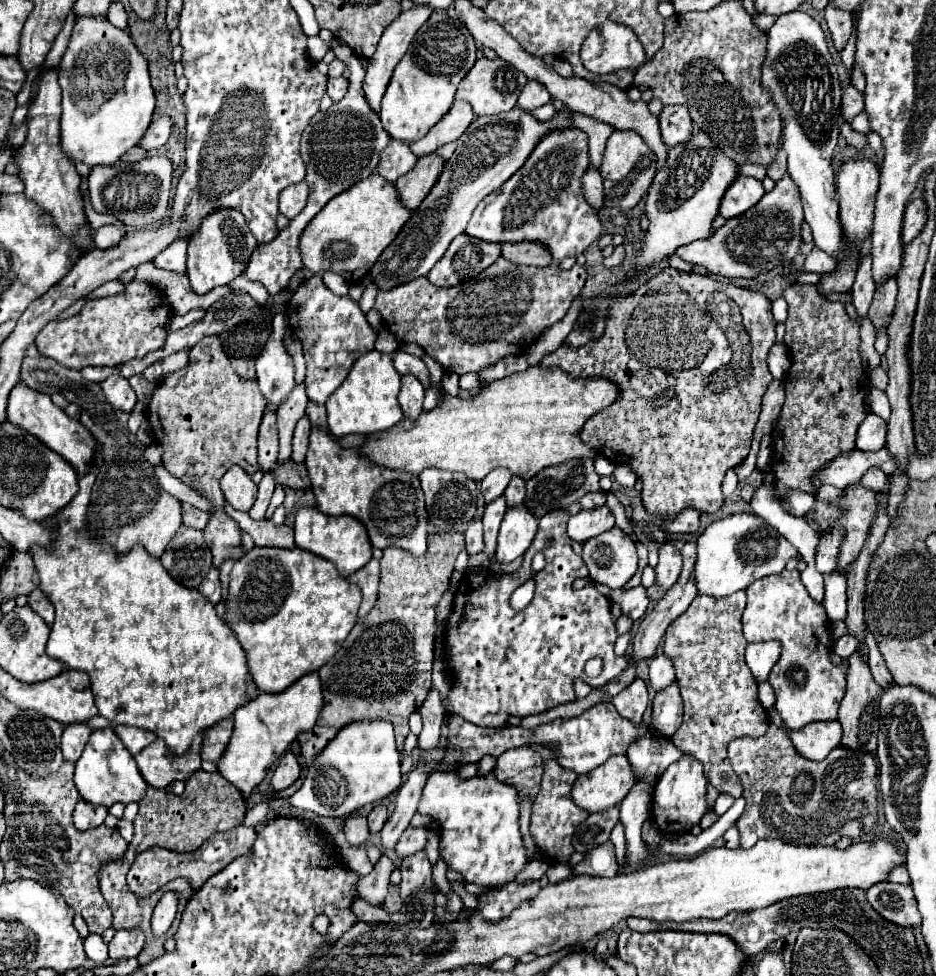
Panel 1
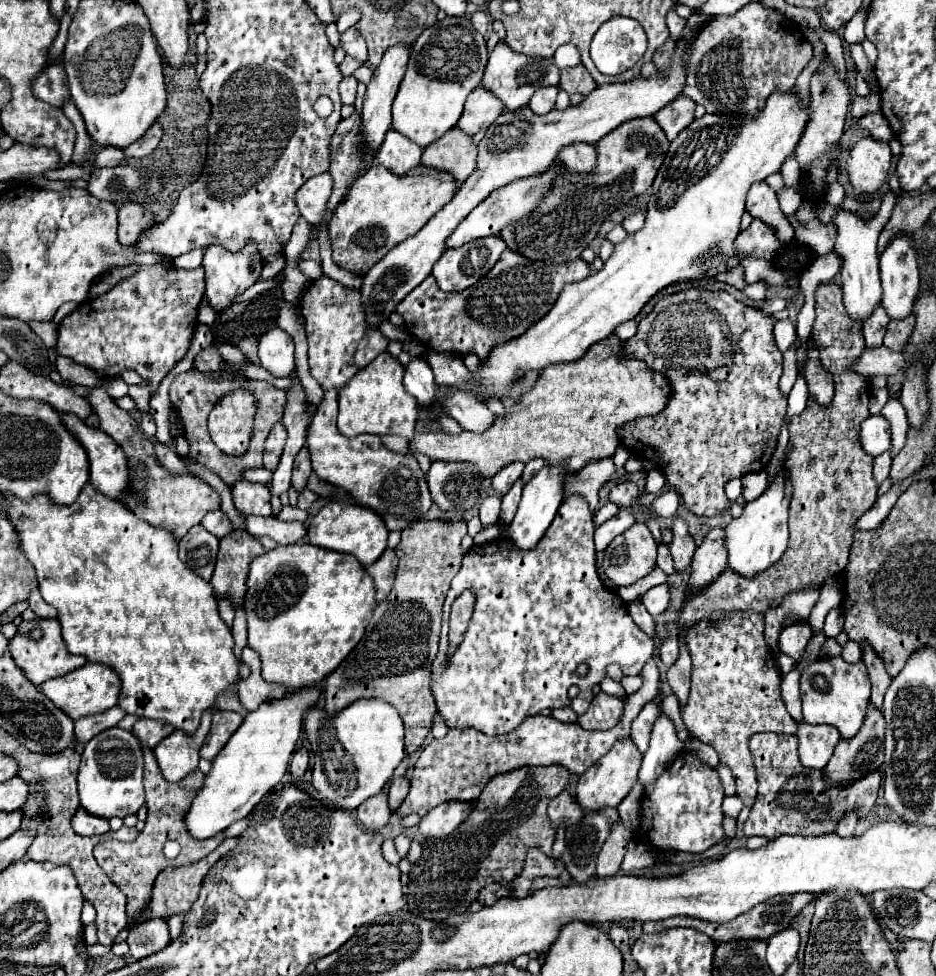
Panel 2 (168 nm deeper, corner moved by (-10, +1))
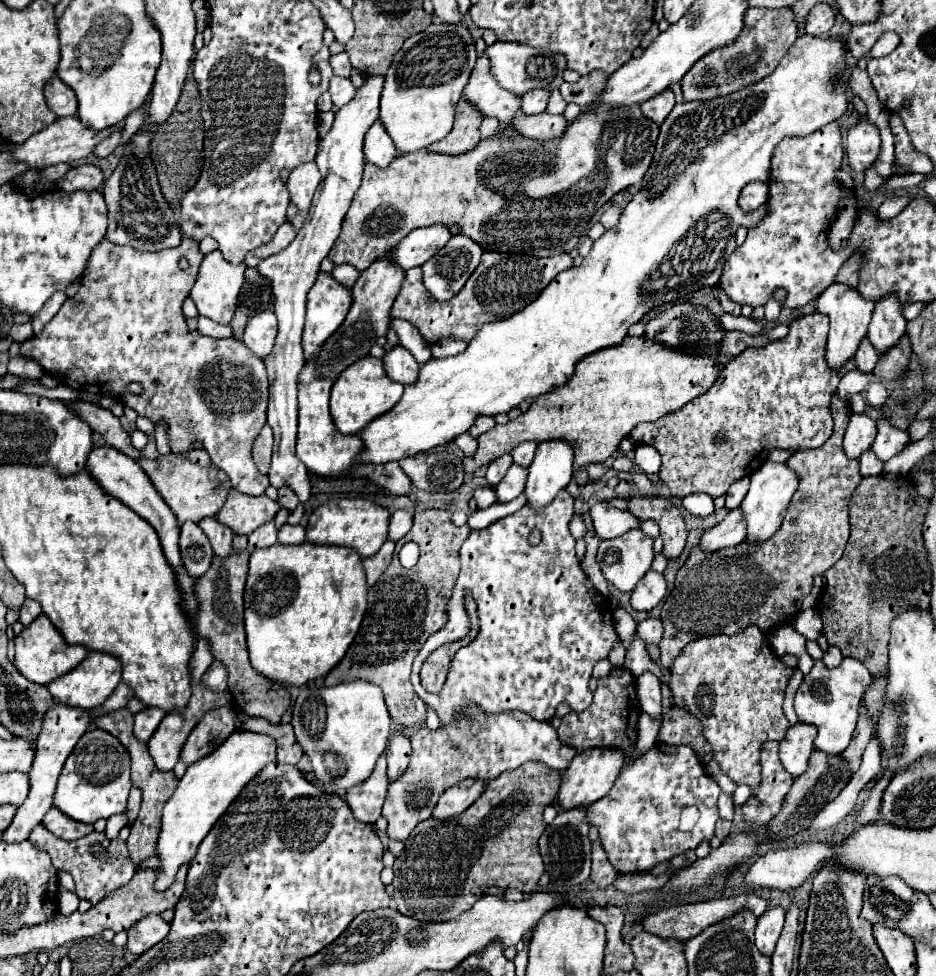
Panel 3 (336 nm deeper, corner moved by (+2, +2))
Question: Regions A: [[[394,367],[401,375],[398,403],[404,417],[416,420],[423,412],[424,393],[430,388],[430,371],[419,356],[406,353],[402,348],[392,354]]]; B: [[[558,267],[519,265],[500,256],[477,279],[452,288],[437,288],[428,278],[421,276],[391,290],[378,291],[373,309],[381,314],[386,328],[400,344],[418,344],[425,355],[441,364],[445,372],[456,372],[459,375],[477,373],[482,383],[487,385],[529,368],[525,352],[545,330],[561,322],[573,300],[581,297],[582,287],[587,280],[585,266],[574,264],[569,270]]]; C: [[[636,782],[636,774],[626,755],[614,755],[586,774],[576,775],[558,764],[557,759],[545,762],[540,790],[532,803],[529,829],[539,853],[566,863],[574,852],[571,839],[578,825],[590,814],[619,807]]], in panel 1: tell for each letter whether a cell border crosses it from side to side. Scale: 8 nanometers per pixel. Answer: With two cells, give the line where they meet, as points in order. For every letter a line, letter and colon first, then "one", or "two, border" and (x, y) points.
A: two, border (401, 375), (403, 373), (411, 373), (425, 389)
B: two, border (524, 355), (513, 354), (503, 357), (476, 372)
C: two, border (577, 775), (571, 786), (571, 799), (588, 815)

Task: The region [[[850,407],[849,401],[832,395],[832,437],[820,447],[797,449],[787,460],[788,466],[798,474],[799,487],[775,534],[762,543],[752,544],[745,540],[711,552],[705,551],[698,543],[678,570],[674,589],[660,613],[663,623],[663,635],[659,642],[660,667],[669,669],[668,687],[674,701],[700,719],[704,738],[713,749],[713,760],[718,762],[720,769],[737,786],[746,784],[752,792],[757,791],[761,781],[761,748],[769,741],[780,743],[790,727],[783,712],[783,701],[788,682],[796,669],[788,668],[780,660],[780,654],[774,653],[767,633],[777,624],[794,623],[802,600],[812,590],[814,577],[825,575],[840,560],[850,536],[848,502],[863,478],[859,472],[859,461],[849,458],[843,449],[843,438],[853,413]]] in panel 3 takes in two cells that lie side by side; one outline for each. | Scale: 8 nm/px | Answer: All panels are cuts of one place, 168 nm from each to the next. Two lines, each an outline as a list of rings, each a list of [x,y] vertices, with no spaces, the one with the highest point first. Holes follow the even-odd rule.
[[[832,395],[831,414],[834,420],[832,437],[822,446],[799,450],[789,460],[799,477],[799,487],[790,501],[782,525],[775,534],[762,543],[749,543],[745,540],[729,548],[705,551],[698,543],[691,549],[684,564],[678,570],[672,592],[662,606],[660,619],[663,635],[659,642],[660,667],[670,669],[672,662],[682,649],[692,641],[712,635],[735,636],[748,626],[755,625],[761,632],[768,633],[777,624],[794,623],[800,612],[802,600],[810,594],[814,577],[825,575],[832,565],[840,560],[848,542],[851,526],[849,524],[848,502],[863,476],[859,472],[859,461],[844,453],[843,438],[852,416],[849,401],[842,401]]]
[[[751,625],[732,637],[712,635],[686,644],[669,669],[668,687],[674,701],[700,719],[704,738],[713,749],[713,760],[718,762],[720,769],[737,786],[746,784],[752,792],[757,791],[761,781],[761,748],[769,741],[780,743],[790,727],[783,712],[783,701],[786,687],[796,668],[788,668],[779,656],[772,650],[767,633]]]

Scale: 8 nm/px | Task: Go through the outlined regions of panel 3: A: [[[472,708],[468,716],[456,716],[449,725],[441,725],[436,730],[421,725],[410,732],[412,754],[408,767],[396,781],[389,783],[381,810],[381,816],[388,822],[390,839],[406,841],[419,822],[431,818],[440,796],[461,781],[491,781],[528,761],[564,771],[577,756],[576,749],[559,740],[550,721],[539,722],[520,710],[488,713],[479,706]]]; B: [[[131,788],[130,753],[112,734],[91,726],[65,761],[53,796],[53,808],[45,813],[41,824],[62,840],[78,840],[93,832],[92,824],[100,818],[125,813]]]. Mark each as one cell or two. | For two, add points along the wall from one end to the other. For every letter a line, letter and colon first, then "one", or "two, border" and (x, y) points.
A: one
B: two, border (53, 807), (57, 807), (73, 819), (91, 824)

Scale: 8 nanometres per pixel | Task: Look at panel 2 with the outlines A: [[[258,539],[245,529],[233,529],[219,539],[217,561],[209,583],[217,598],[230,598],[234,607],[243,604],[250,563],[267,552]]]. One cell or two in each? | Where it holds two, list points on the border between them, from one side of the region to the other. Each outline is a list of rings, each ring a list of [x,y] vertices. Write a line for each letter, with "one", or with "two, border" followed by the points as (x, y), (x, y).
A: one

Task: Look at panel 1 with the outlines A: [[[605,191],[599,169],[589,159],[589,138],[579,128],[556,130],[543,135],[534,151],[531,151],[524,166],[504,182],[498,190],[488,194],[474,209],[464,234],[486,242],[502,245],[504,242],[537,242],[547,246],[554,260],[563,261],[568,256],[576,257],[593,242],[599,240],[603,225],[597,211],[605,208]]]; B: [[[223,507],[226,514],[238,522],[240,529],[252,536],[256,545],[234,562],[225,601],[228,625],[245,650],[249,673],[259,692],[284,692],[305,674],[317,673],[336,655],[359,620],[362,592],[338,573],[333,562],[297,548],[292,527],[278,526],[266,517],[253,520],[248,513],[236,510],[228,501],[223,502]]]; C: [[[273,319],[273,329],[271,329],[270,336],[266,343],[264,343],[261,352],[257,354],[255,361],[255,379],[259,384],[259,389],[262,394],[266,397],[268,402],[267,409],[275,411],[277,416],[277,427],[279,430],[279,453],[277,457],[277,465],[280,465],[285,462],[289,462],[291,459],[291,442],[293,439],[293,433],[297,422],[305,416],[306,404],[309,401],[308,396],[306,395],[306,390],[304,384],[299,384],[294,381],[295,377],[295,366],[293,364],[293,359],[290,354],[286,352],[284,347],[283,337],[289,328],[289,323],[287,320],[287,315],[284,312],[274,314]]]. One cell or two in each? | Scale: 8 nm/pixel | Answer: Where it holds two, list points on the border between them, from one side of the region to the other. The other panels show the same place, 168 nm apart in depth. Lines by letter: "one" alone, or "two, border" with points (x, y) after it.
A: two, border (589, 162), (581, 175), (580, 185), (583, 197), (597, 210)
B: two, border (256, 546), (276, 546), (295, 547)
C: two, border (296, 384), (286, 397), (276, 410)

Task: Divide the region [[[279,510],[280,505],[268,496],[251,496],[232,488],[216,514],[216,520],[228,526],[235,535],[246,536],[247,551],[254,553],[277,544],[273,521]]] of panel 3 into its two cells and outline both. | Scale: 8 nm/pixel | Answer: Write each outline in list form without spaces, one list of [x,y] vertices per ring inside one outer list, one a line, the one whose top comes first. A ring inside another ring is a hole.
[[[232,488],[216,520],[228,526],[235,535],[247,537],[263,524],[273,523],[279,510],[280,505],[268,496],[251,496]]]
[[[266,523],[257,528],[252,535],[247,536],[248,548],[247,551],[254,553],[255,550],[269,548],[277,544],[277,529],[275,523]]]

